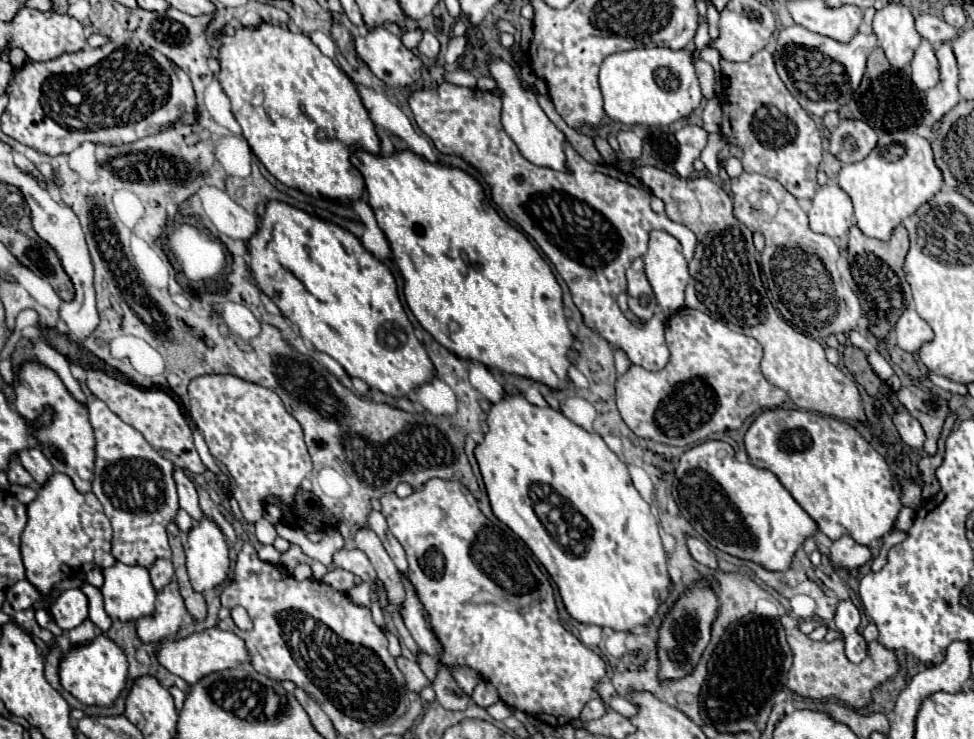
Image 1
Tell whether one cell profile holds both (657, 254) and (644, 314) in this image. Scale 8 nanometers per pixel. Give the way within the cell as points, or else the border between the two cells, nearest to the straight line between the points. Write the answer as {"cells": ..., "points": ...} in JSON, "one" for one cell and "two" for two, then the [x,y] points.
{"cells":"two","points":[[643,261],[643,263],[645,264],[645,273],[648,277],[648,282],[650,283],[650,286],[652,287],[656,300],[659,304],[658,308]]}

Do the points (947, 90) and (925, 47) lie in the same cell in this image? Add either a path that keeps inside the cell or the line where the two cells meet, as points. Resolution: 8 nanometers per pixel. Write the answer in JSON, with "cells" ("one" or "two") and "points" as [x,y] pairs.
{"cells":"two","points":[[924,92],[931,90],[932,88],[934,88],[934,86],[937,86],[939,82],[939,62],[934,52],[935,47]]}

